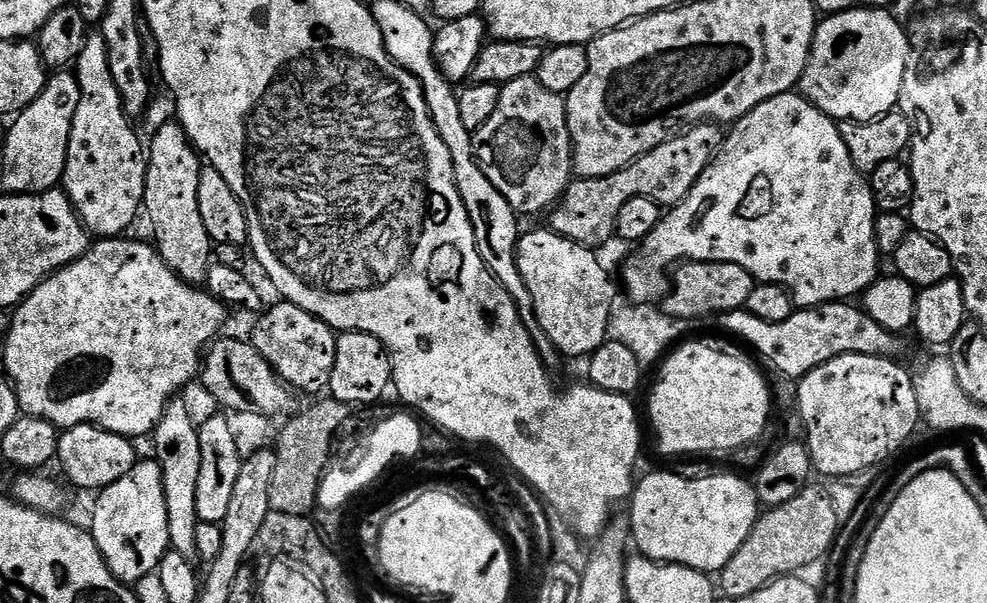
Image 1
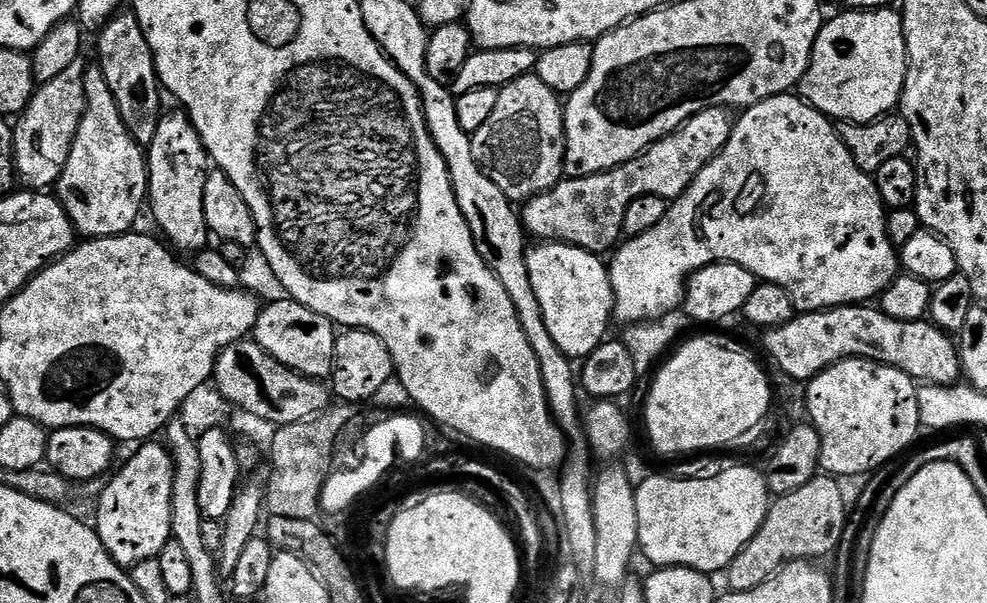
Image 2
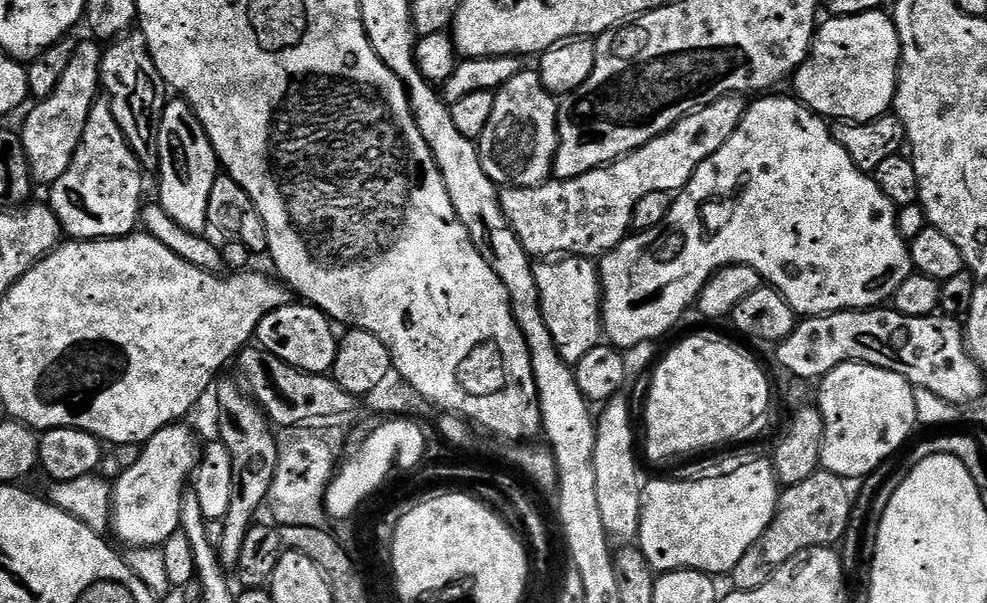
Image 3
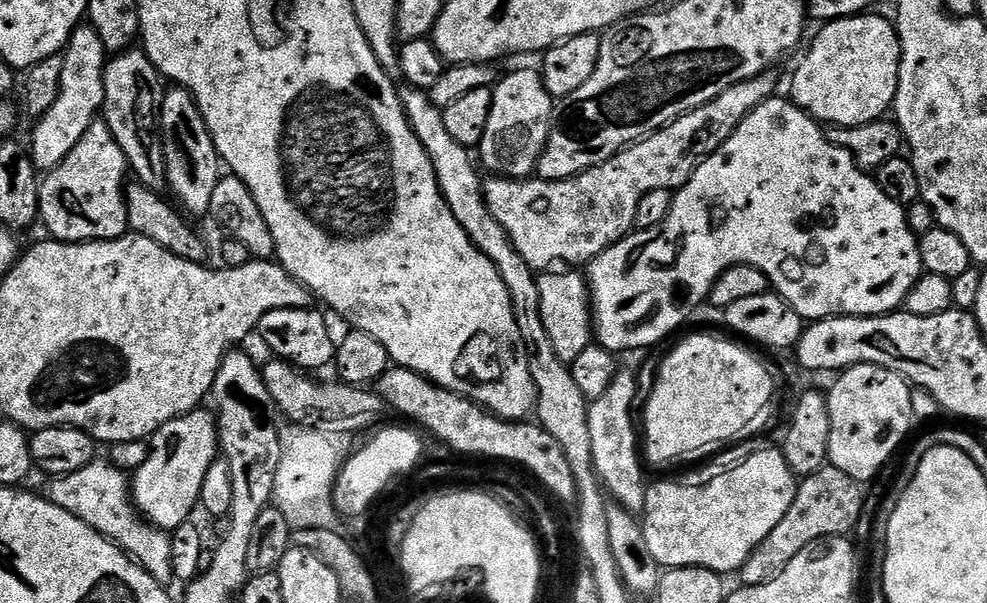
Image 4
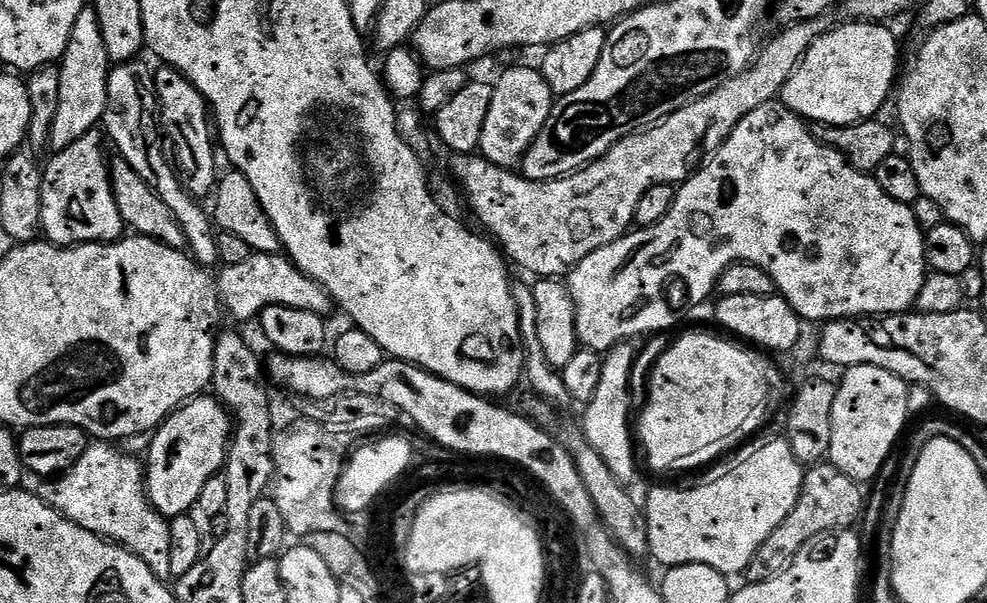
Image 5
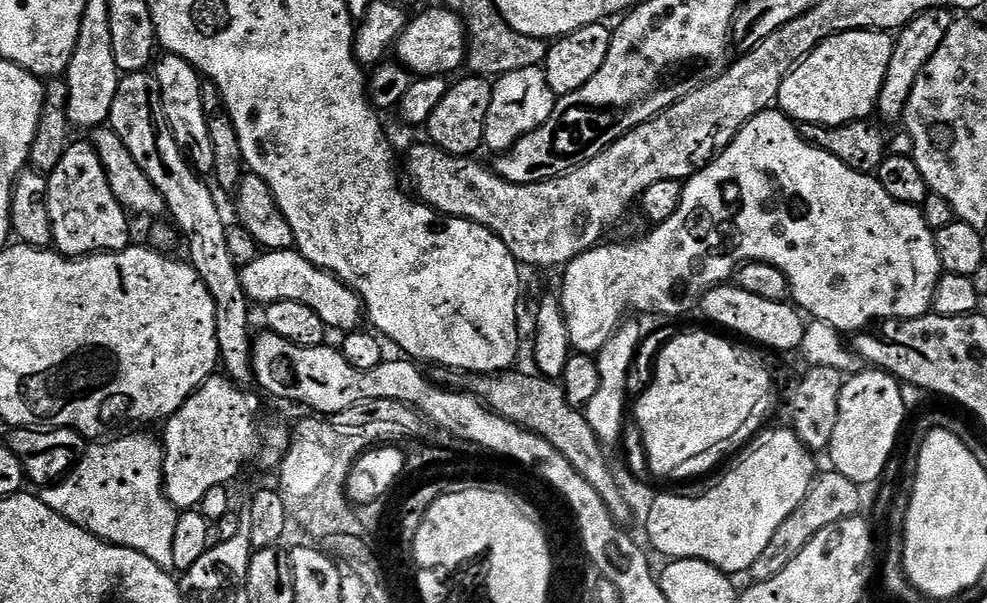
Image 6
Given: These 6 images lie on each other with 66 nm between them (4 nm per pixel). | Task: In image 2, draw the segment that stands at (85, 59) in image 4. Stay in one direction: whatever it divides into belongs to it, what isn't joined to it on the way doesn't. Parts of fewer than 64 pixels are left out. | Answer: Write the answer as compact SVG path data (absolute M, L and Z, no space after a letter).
M83 59L75 60L62 74L58 74L58 78L39 85L32 94L32 101L15 121L16 174L25 189L51 189L70 158L72 143L86 106L85 67Z

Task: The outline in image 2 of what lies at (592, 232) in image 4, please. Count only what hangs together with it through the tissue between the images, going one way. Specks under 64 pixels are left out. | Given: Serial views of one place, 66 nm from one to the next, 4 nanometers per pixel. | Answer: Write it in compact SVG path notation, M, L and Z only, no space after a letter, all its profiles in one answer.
M707 108L699 112L697 116L691 116L672 135L662 138L658 143L636 159L626 162L621 168L611 168L608 172L599 172L596 176L578 176L575 178L561 179L549 190L530 199L522 204L522 223L524 231L529 237L540 242L553 244L572 244L587 252L604 254L604 251L615 249L622 236L622 218L626 214L626 206L634 202L634 198L642 198L642 194L658 194L666 201L673 201L680 196L694 182L694 178L707 166L720 151L732 133L734 123L729 109Z

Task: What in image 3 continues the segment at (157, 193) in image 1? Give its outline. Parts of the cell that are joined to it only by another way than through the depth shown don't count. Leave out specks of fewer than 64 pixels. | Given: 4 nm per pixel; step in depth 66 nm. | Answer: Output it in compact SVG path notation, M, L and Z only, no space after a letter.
M182 98L172 99L165 103L156 126L156 155L160 172L158 203L166 214L170 214L170 218L174 218L174 222L178 222L178 226L182 226L182 230L203 233L209 227L210 190L214 188L218 175L216 151L192 107Z

